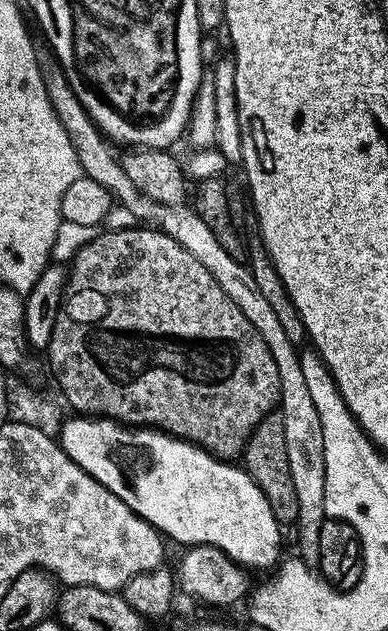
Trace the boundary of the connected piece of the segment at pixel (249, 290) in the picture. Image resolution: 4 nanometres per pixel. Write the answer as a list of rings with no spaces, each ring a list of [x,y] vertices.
[[[50,51],[39,52],[39,68],[42,71],[42,81],[45,82],[46,93],[53,104],[54,112],[58,120],[65,126],[65,130],[71,136],[74,150],[78,155],[80,171],[84,177],[91,178],[103,185],[108,191],[117,197],[122,206],[140,223],[148,227],[156,227],[159,231],[173,238],[175,242],[183,246],[189,254],[193,254],[197,262],[204,266],[205,270],[216,279],[229,294],[229,298],[253,322],[257,334],[265,338],[269,346],[269,354],[273,354],[273,362],[277,362],[279,371],[279,403],[277,405],[277,420],[283,425],[283,445],[285,454],[289,458],[289,470],[293,474],[293,486],[297,486],[297,506],[299,507],[299,556],[308,564],[312,570],[319,567],[319,551],[321,550],[321,526],[325,519],[323,515],[323,503],[325,502],[325,474],[323,473],[323,441],[319,439],[319,422],[317,410],[310,397],[308,385],[301,370],[298,349],[289,342],[276,311],[269,306],[268,299],[261,294],[260,287],[254,281],[250,267],[244,261],[233,258],[219,245],[215,234],[199,218],[195,210],[187,204],[165,204],[149,198],[148,195],[129,178],[128,174],[119,164],[116,153],[112,153],[108,147],[106,137],[99,131],[80,100],[75,94],[67,76],[64,74]]]

